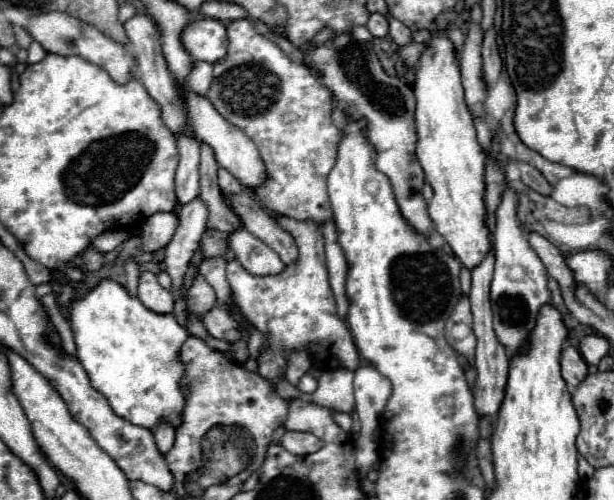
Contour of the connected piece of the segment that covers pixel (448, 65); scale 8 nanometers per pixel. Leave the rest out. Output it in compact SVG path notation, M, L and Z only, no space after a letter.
M432 36L428 44L430 50L422 54L420 66L416 70L416 80L412 86L416 96L416 132L418 132L416 158L424 168L426 182L434 190L434 196L428 202L428 212L436 226L436 232L444 236L446 244L452 248L454 256L462 262L462 266L472 270L492 250L492 234L484 224L484 216L488 216L488 210L484 208L484 164L488 162L488 154L484 152L484 148L480 148L480 142L476 140L476 126L472 124L472 114L468 112L464 100L464 88L460 84L460 66L456 62L454 44L446 36Z

